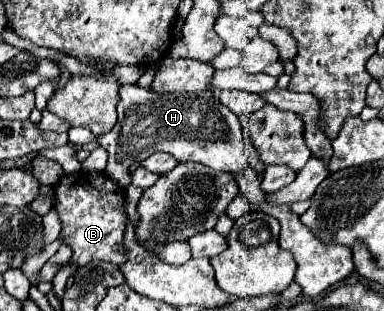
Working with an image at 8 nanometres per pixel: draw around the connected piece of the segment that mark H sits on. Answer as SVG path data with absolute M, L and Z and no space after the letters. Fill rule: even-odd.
M128 83L122 85L118 93L118 121L112 131L100 135L96 143L110 155L104 173L120 187L130 185L130 165L136 165L158 151L170 153L176 161L196 161L226 173L238 173L248 165L242 141L244 127L240 119L208 89L198 91L196 95L168 95L156 93L150 87L140 87L138 83Z

